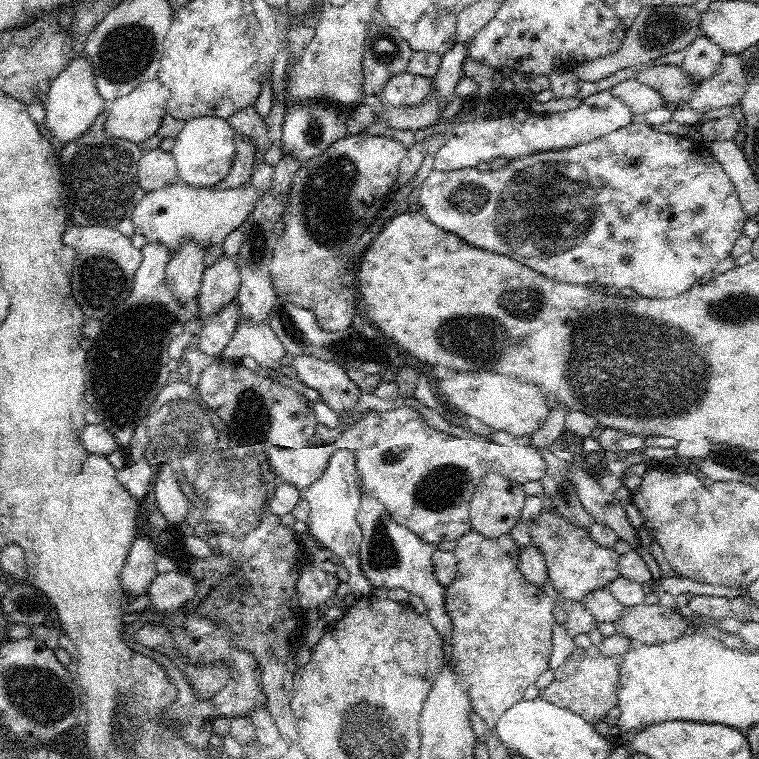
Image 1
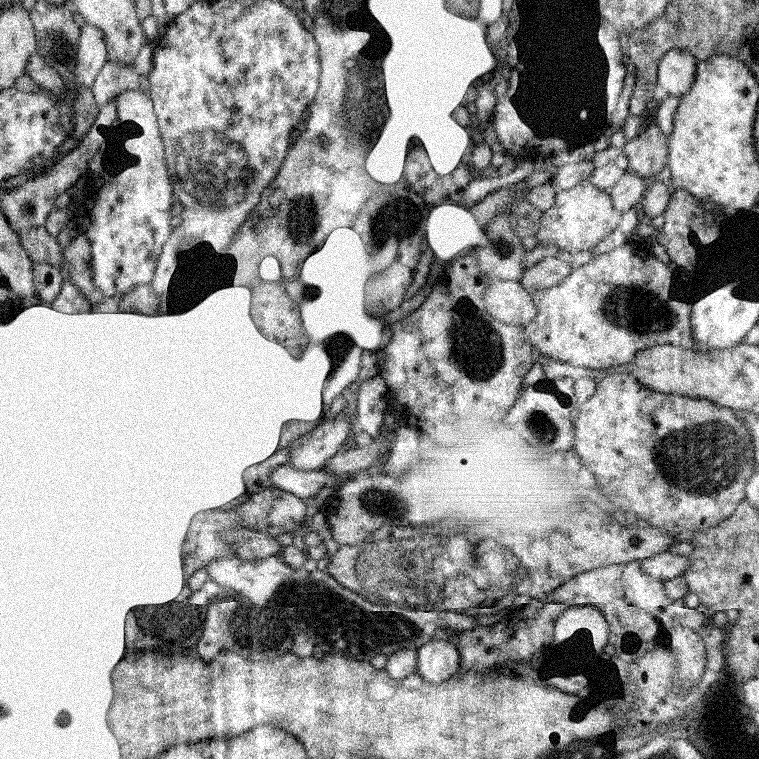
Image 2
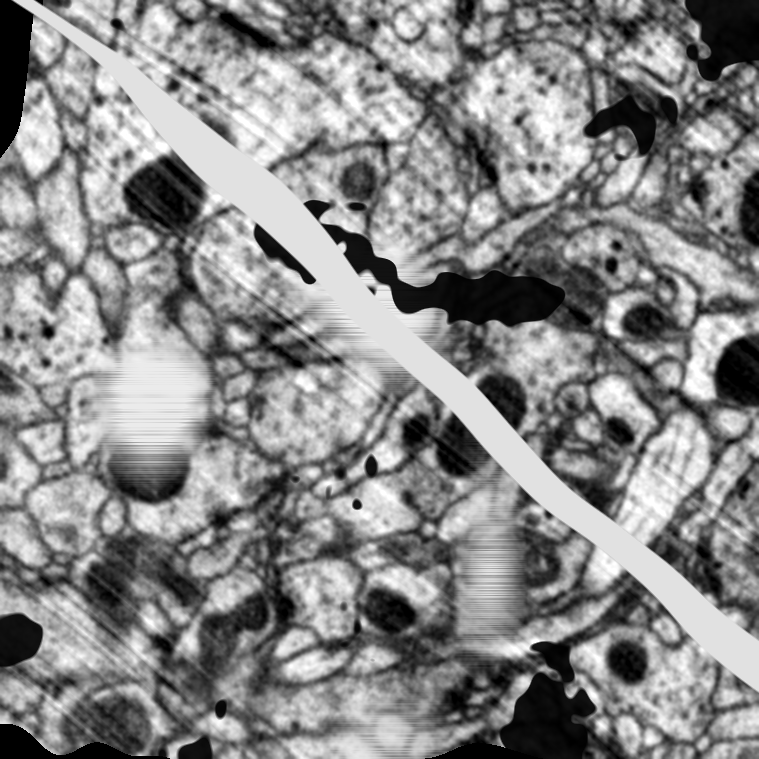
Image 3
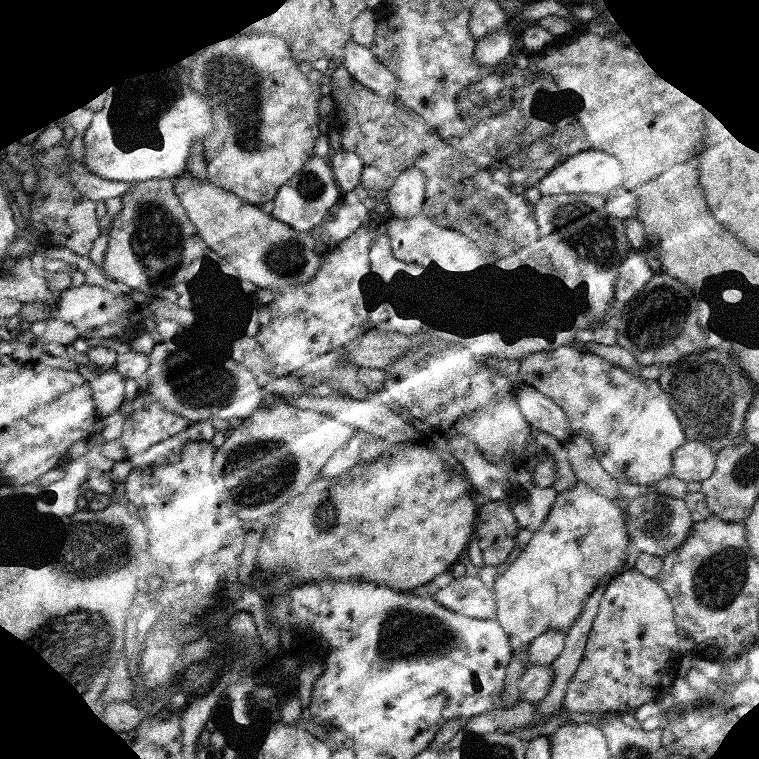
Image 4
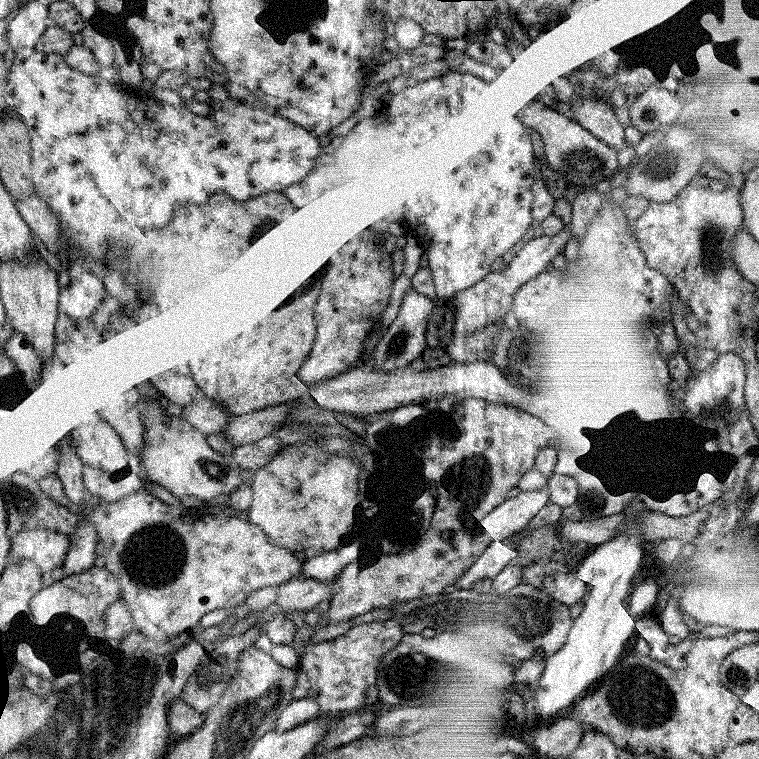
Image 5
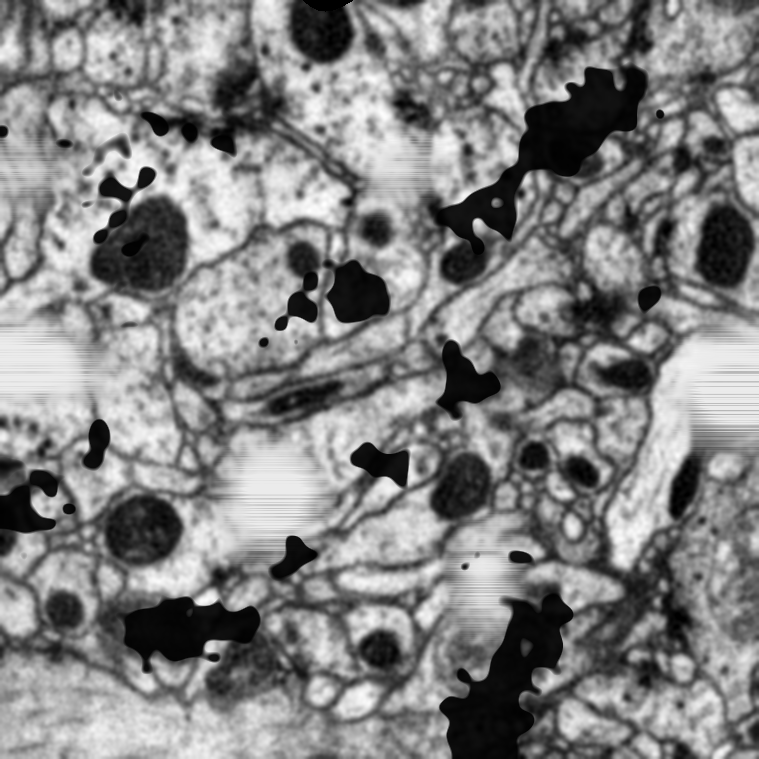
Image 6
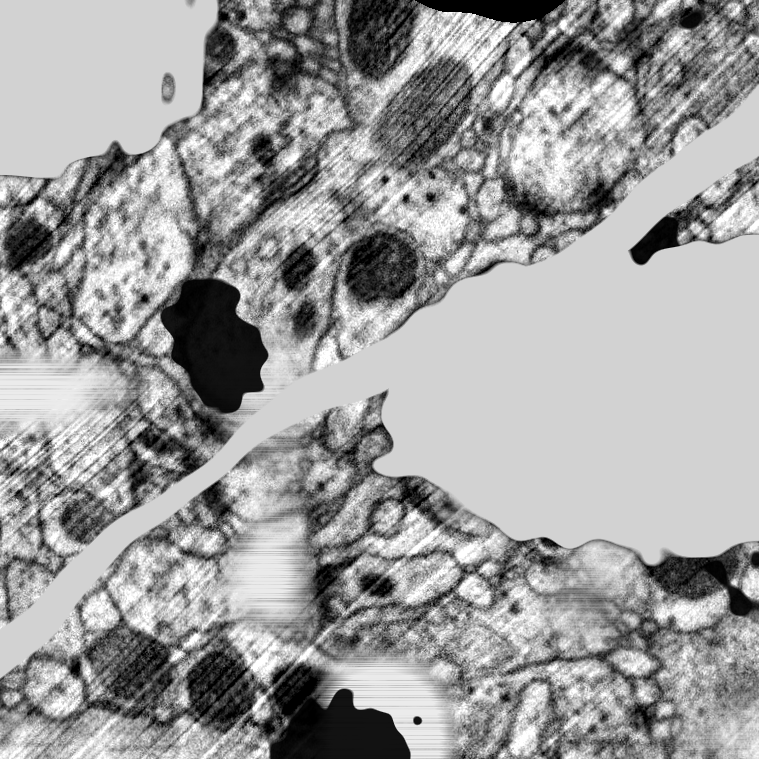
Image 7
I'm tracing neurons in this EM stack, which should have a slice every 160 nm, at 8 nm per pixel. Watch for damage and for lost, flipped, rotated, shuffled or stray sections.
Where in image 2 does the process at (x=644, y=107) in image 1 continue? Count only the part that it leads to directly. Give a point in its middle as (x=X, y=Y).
(x=115, y=78)

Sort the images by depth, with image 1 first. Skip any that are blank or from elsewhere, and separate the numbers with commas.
1, 2, 7, 4, 6, 3, 5

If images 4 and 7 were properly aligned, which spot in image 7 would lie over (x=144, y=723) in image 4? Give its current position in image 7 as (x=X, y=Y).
(x=288, y=27)

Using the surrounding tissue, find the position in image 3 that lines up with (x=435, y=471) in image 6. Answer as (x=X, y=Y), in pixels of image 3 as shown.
(x=449, y=429)

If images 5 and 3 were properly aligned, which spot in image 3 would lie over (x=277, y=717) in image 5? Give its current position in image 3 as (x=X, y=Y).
(x=255, y=650)

